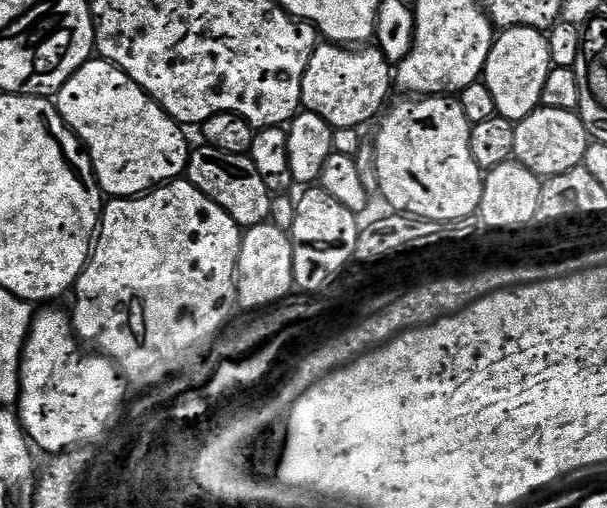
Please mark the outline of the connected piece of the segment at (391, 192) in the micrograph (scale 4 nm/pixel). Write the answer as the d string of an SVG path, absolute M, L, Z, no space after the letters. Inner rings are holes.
M453 96L401 99L405 100L380 117L381 129L373 140L379 196L393 207L390 209L394 213L434 224L476 217L485 182L481 168L471 158L471 126L460 99Z

